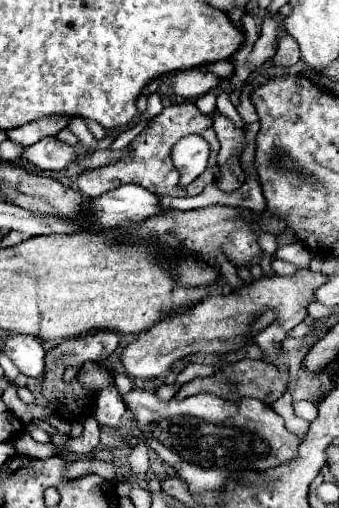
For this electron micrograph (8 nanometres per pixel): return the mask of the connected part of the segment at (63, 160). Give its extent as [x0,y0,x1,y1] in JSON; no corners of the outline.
[23,136,75,172]

